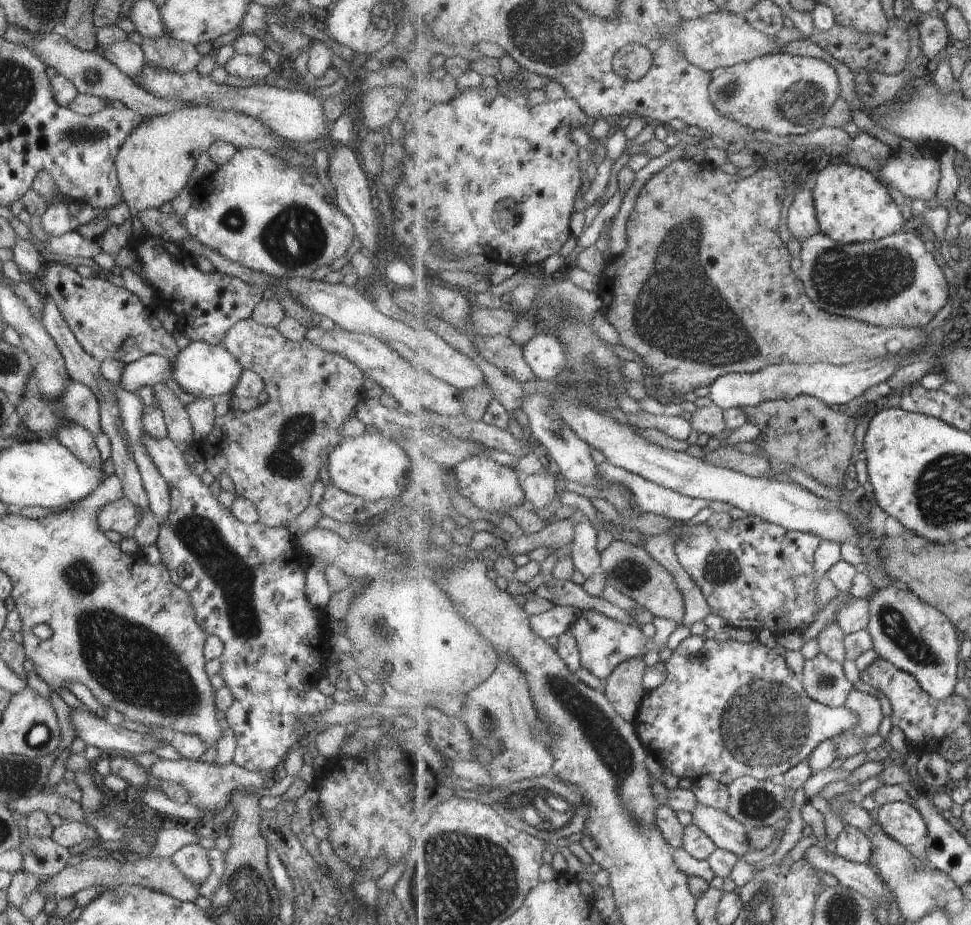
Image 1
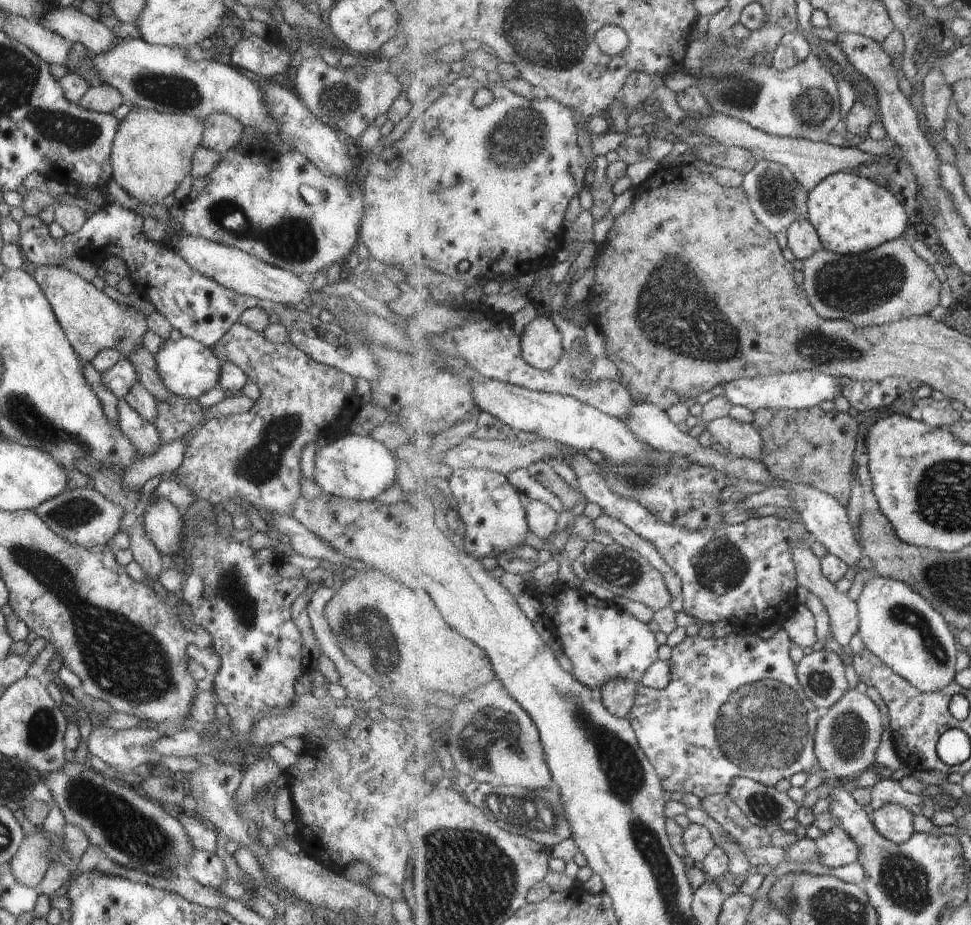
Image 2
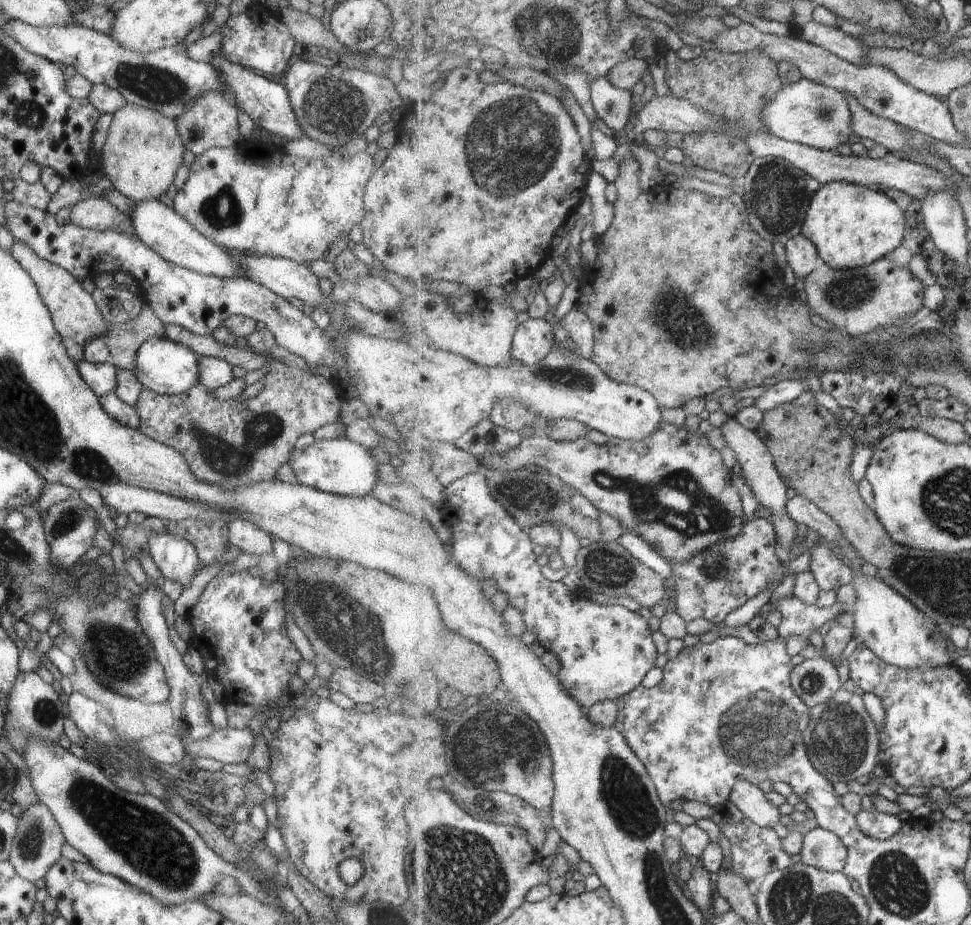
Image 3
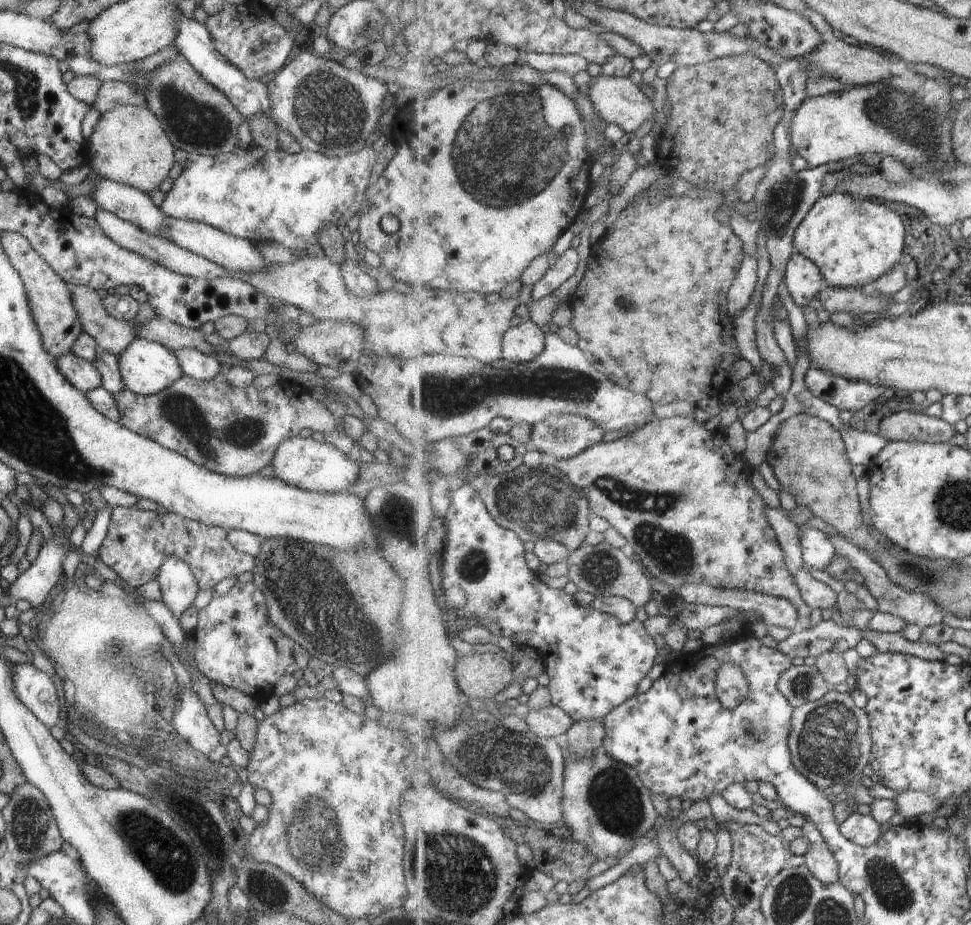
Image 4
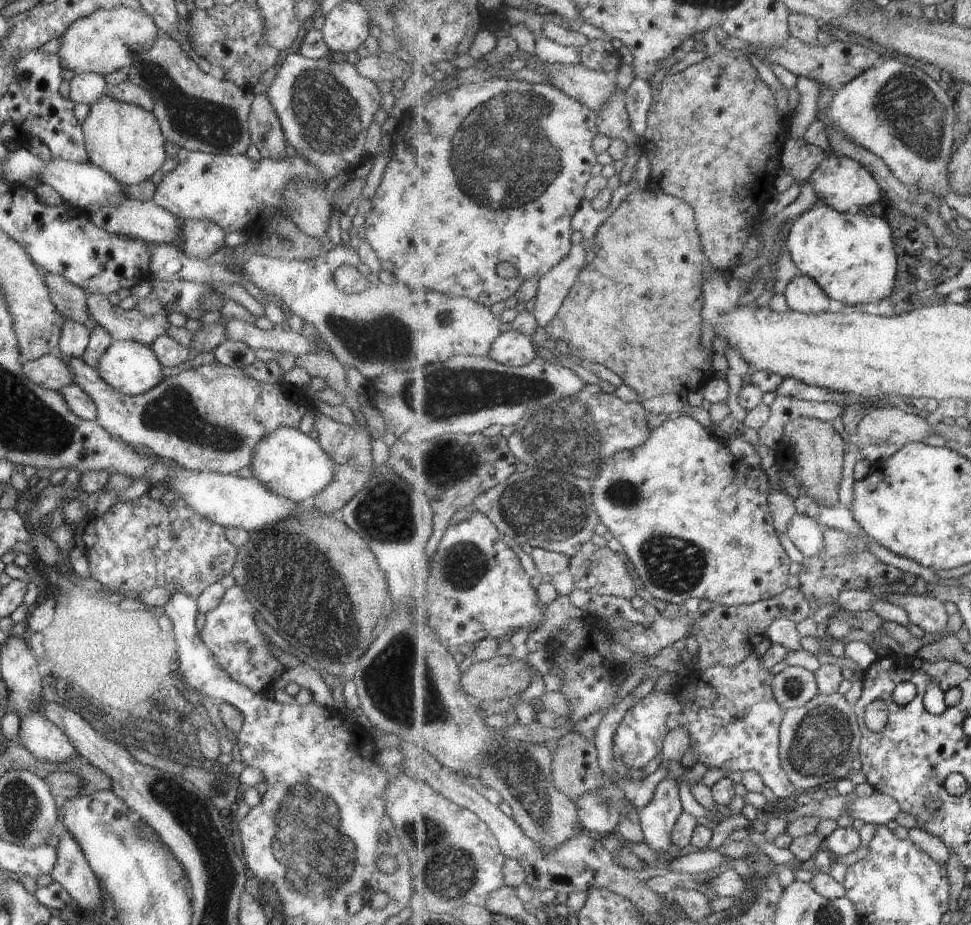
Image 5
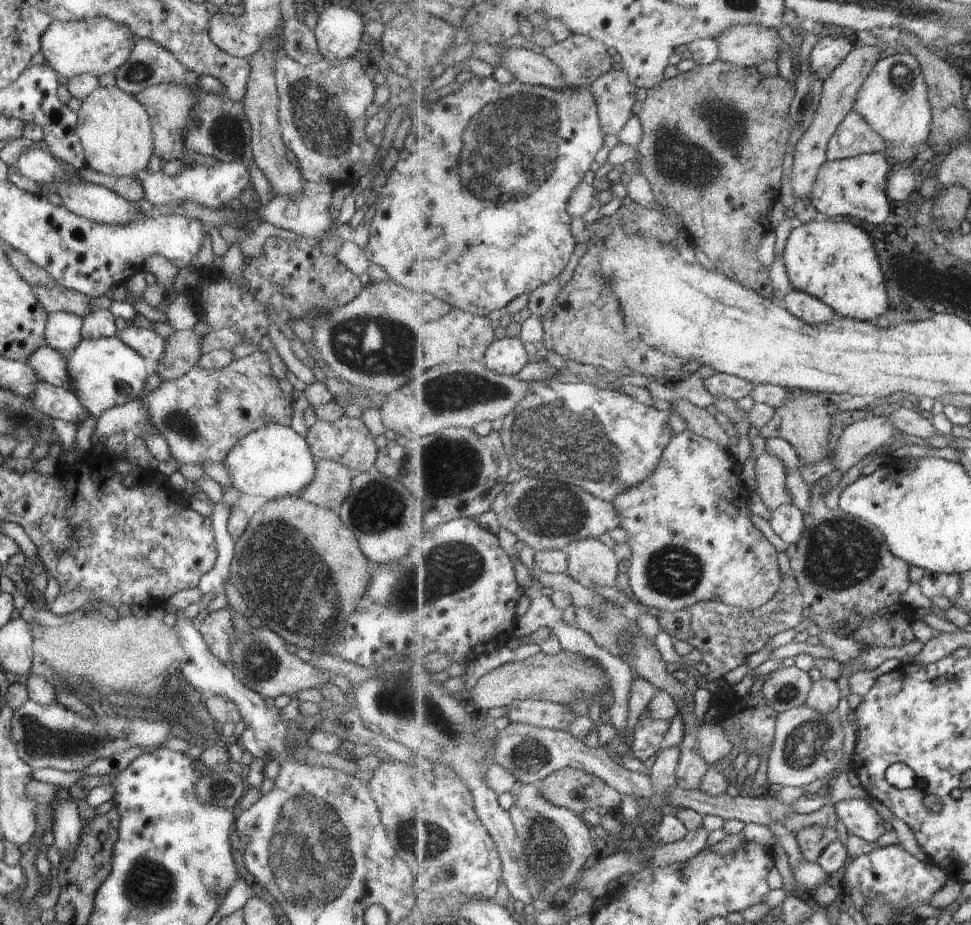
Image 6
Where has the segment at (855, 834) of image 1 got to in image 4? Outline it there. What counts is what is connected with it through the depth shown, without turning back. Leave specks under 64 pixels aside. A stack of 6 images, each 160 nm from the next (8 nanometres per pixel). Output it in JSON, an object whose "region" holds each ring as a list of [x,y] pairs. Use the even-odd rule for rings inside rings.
{"region":[[[810,820],[802,826],[803,836],[810,840],[810,852],[804,857],[804,864],[810,868],[813,876],[823,884],[833,884],[839,878],[839,862],[835,860],[827,840]]]}

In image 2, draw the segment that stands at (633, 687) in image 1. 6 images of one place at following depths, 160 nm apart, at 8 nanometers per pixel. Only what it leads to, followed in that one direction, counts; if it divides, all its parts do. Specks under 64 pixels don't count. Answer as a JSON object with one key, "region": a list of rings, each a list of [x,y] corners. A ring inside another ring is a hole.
{"region":[[[624,678],[609,680],[600,692],[607,709],[615,716],[627,719],[627,715],[633,710],[633,704],[637,700],[637,688],[640,684]]]}

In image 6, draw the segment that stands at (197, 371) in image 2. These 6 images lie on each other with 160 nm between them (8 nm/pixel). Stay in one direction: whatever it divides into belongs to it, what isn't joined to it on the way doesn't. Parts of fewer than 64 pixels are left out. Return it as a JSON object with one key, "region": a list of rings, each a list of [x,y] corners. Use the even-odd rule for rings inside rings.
{"region":[[[116,336],[97,340],[81,339],[72,353],[65,354],[65,357],[69,378],[74,378],[75,396],[91,417],[98,418],[106,409],[138,399],[148,377],[143,356]]]}

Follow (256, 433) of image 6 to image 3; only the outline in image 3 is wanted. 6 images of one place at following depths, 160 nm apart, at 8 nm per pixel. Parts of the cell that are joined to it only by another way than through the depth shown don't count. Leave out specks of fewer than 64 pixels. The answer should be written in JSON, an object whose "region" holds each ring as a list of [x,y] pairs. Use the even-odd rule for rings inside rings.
{"region":[[[338,437],[335,440],[313,440],[303,450],[294,450],[290,458],[290,465],[295,474],[295,480],[300,485],[309,486],[339,496],[361,497],[370,494],[377,484],[380,464],[369,452],[370,450]]]}

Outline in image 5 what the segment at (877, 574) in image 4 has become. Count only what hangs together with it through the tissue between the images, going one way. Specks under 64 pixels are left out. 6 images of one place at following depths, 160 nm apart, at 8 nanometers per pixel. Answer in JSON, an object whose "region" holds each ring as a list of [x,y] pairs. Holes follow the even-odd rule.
{"region":[[[890,594],[889,603],[901,606],[907,614],[911,624],[922,629],[927,635],[935,634],[941,637],[947,634],[947,612],[945,602],[937,600],[928,594]]]}

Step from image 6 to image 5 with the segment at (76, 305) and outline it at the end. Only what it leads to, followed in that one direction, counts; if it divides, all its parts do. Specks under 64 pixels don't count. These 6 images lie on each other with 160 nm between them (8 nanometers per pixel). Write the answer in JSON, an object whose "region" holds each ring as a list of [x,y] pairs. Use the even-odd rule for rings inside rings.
{"region":[[[97,294],[87,295],[87,314],[114,341],[135,340],[150,345],[157,336],[167,334],[171,326],[162,310],[156,314],[143,314],[137,307],[125,311],[111,306],[105,296],[95,295]]]}

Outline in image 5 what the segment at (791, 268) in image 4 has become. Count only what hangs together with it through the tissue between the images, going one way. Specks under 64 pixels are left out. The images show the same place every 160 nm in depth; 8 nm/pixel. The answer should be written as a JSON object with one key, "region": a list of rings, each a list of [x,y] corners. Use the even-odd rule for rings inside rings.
{"region":[[[800,271],[789,282],[785,296],[791,310],[805,315],[821,312],[848,313],[850,310],[847,305],[827,296],[811,276],[801,274]]]}

